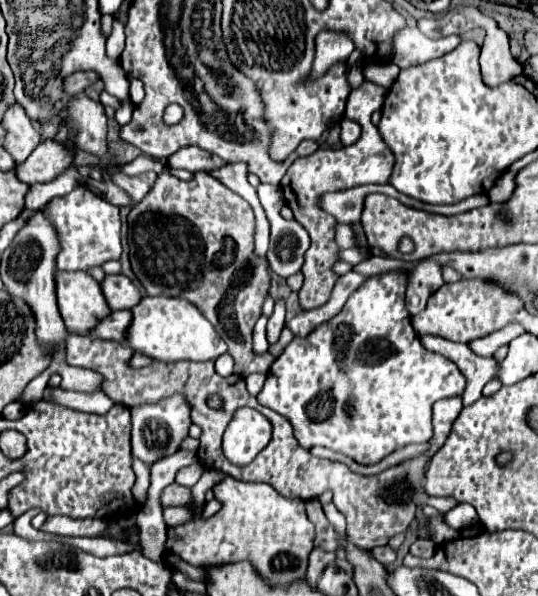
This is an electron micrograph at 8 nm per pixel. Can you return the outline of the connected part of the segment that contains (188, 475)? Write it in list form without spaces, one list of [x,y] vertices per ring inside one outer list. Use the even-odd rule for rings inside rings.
[[[200,463],[183,467],[176,474],[175,482],[186,487],[192,487],[198,482],[203,472],[204,466]]]

